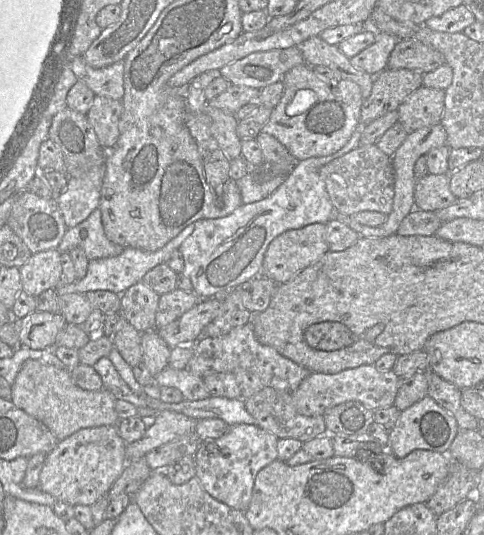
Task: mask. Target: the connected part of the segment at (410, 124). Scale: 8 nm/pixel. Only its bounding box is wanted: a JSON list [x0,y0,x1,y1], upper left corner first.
[397,87,445,132]

